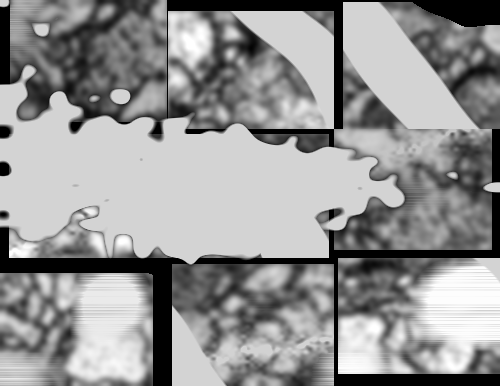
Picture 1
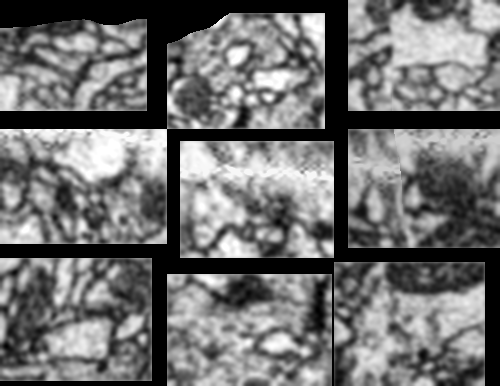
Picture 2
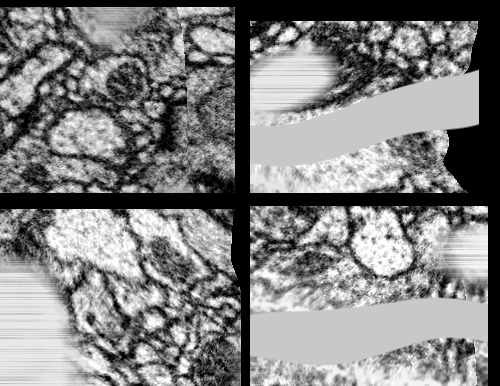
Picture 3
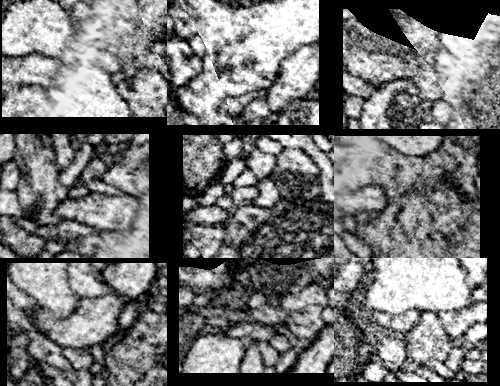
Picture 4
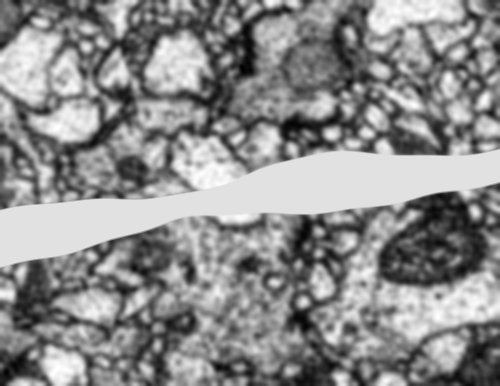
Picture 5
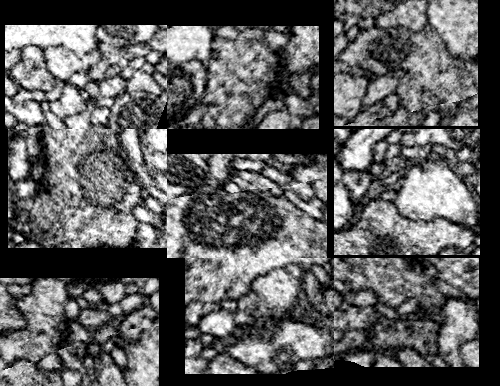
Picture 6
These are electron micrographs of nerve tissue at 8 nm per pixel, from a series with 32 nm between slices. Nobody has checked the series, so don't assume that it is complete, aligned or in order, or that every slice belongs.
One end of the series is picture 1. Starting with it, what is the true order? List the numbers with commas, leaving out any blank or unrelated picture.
1, 4, 3, 5, 6, 2

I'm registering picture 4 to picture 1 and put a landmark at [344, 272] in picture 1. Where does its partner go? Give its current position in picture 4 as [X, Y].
[193, 291]

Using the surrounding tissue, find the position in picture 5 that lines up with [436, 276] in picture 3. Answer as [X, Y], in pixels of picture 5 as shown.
[292, 237]

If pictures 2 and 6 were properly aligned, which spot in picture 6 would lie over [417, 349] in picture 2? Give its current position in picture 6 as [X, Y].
[223, 283]

